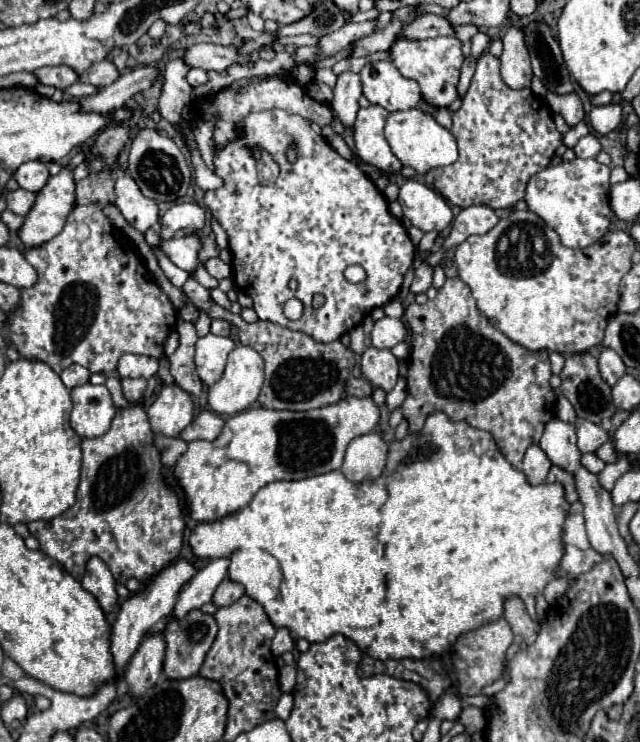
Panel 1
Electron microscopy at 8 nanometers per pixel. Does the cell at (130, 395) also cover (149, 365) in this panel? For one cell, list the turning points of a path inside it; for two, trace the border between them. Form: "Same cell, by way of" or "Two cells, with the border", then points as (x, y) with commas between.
Two cells, with the border (120, 378), (144, 377), (145, 379), (148, 379)

